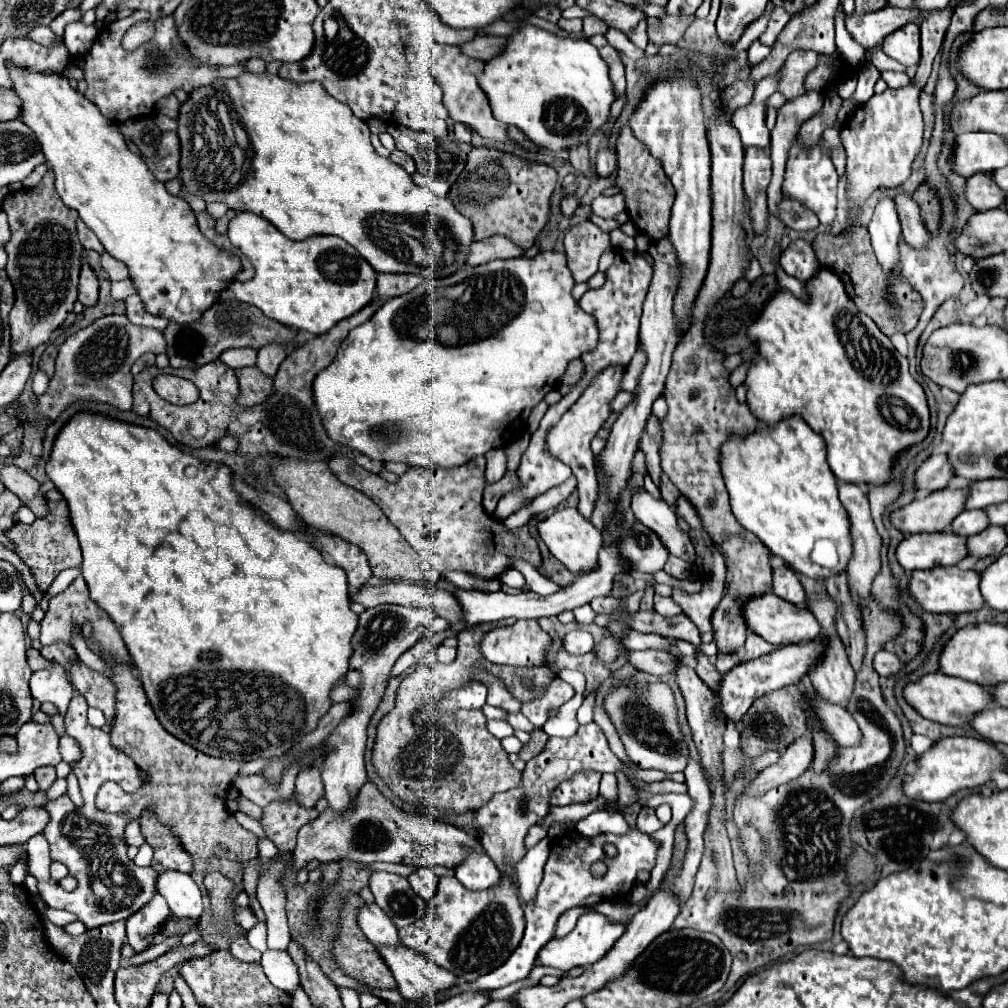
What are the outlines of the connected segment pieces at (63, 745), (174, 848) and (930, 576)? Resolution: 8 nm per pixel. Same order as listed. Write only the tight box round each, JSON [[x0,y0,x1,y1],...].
[[60,734,82,764],[140,814,192,874],[910,566,984,614]]

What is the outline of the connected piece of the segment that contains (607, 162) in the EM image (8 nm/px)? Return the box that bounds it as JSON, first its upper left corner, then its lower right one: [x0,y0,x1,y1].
[596,146,616,178]

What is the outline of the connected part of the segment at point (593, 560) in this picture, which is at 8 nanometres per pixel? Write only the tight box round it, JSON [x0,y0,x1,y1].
[538,508,602,574]

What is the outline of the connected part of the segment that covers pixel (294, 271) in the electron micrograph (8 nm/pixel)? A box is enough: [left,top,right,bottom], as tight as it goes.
[228,212,376,336]

